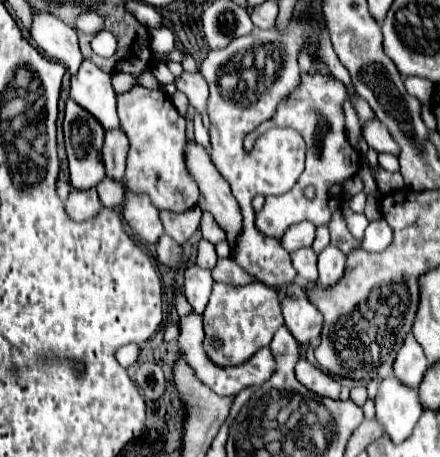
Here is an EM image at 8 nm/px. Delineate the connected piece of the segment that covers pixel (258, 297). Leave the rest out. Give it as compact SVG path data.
M254 281L242 287L214 283L210 301L204 309L204 351L218 367L236 367L246 363L260 347L270 345L276 329L284 323L282 307L274 289Z

